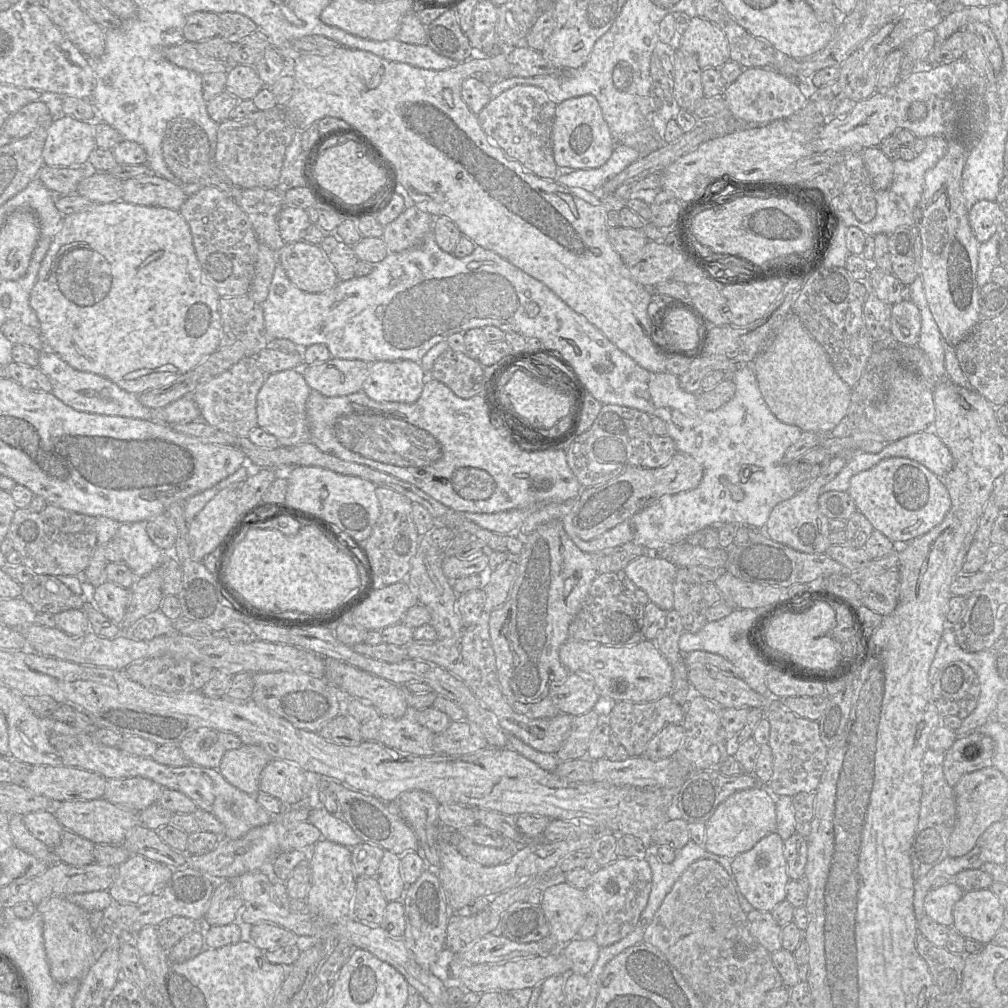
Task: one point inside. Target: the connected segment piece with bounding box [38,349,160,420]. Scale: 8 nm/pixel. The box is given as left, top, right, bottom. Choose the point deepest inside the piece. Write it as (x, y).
(84, 391)

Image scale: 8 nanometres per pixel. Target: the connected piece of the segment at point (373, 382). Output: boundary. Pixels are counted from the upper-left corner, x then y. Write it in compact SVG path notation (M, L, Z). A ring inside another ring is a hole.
M411 360L369 363L363 390L377 402L414 403L430 376L419 362Z

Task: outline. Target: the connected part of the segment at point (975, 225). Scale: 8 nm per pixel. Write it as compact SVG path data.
M980 200L968 210L969 225L979 243L1002 231L1004 212L996 201Z

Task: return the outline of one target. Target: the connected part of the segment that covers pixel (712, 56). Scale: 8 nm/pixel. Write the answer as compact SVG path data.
M695 16L679 36L679 48L695 55L699 67L719 69L729 60L728 41L723 31L713 22Z

